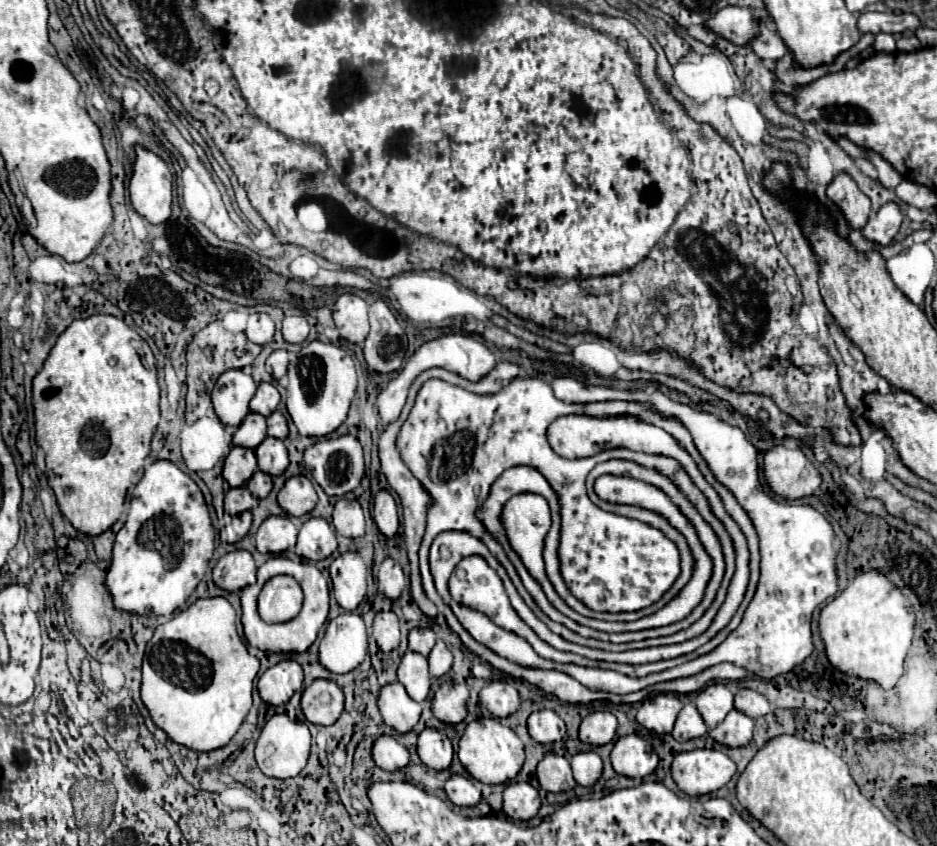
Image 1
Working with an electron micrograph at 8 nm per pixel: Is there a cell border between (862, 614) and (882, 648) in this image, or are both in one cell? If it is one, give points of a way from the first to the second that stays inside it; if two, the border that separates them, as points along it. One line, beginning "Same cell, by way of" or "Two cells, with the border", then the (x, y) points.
Same cell, by way of (868, 634)

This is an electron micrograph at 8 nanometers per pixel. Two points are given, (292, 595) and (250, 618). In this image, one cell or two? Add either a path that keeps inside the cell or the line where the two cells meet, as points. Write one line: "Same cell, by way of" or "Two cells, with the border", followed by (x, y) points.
Two cells, with the border (257, 600), (257, 610), (260, 614), (260, 617), (262, 618), (262, 621), (265, 621), (269, 624), (283, 623)

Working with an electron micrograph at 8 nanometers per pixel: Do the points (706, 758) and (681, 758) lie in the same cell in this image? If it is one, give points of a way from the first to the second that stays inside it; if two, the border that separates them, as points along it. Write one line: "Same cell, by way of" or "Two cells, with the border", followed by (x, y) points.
Same cell, by way of (694, 755)

